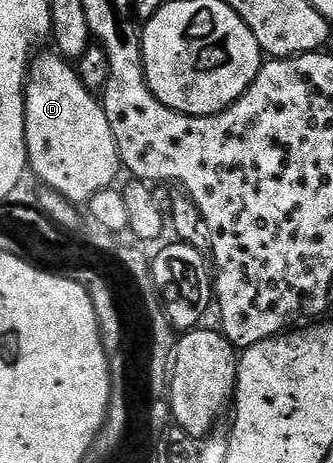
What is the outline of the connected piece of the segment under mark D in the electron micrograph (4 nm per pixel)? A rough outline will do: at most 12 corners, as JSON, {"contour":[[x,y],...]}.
{"contour":[[33,57],[28,168],[86,206],[122,159],[73,63]]}

